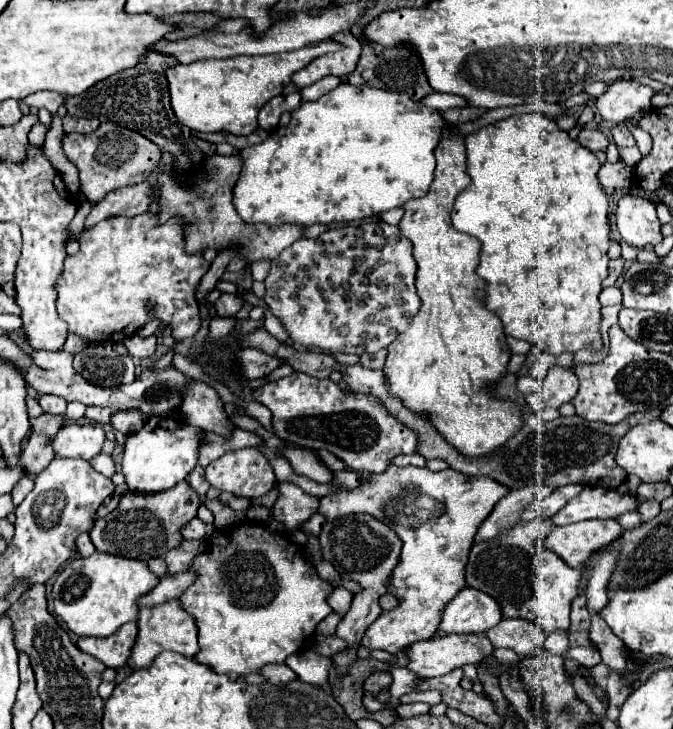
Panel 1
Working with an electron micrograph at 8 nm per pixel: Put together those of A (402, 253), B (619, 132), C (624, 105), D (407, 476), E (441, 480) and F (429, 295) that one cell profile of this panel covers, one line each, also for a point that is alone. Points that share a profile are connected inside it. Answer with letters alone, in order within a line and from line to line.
A
B
C
D E
F

